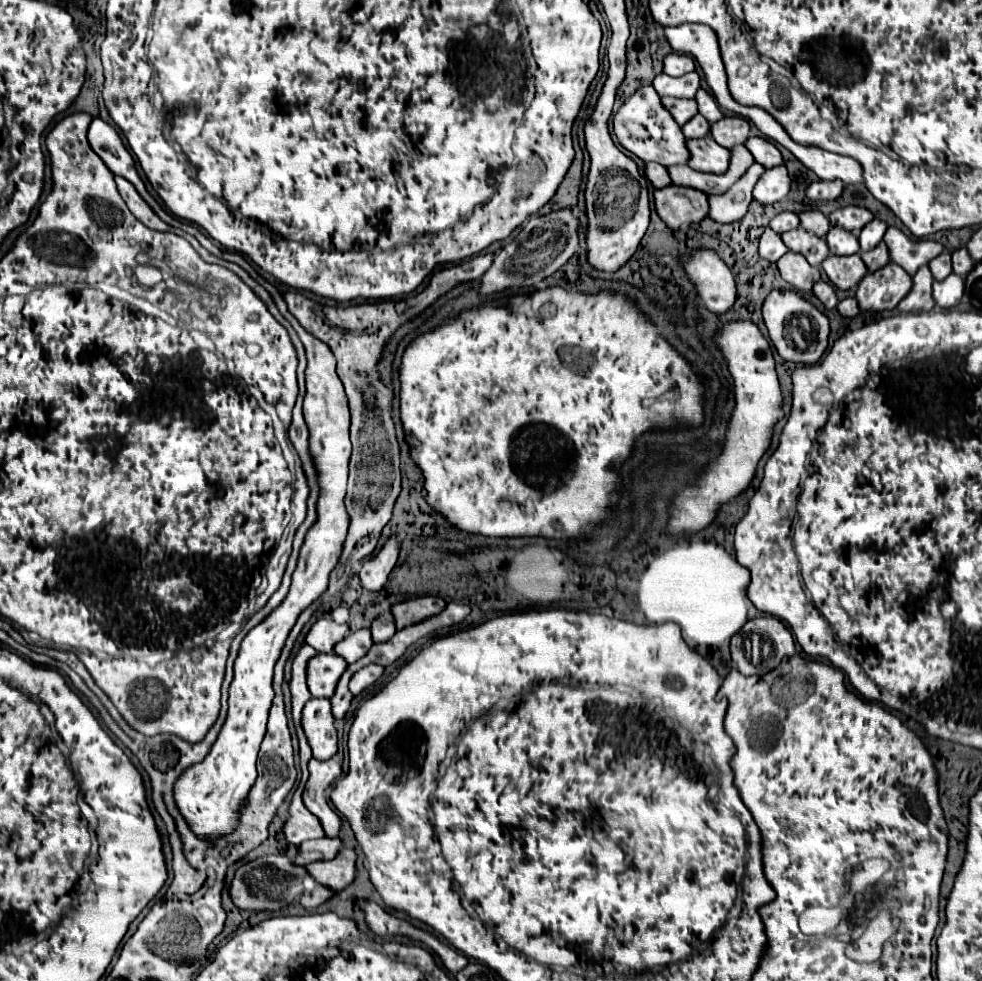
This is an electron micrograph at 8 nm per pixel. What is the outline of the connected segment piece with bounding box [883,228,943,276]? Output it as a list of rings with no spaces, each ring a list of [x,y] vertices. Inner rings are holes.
[[[889,228],[883,236],[883,242],[889,248],[891,262],[899,264],[909,276],[913,276],[919,266],[929,264],[939,252],[943,252],[943,246],[939,242],[911,240],[897,228]]]

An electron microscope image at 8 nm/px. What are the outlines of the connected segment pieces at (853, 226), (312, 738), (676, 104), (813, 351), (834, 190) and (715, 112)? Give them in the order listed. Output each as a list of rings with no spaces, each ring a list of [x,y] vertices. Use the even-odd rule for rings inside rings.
[[[845,206],[845,208],[837,208],[835,212],[831,212],[829,220],[833,226],[845,228],[849,232],[859,232],[867,222],[873,220],[873,214],[867,208]]]
[[[311,698],[303,708],[301,726],[313,750],[313,758],[327,760],[337,752],[337,730],[331,704],[325,698]]]
[[[661,98],[661,104],[671,112],[673,120],[679,122],[681,126],[691,120],[697,110],[695,110],[695,100],[681,100],[681,98]]]
[[[771,290],[763,304],[763,320],[769,330],[769,338],[779,356],[787,362],[815,364],[827,348],[829,320],[809,300],[797,296],[793,290]]]
[[[819,180],[819,182],[813,182],[807,186],[805,190],[805,196],[809,200],[835,200],[839,198],[843,192],[843,182],[839,180],[831,180],[831,182],[825,182],[825,180]]]
[[[697,90],[697,94],[695,94],[695,100],[697,100],[697,110],[699,110],[699,114],[701,116],[705,116],[711,124],[713,122],[717,122],[719,118],[723,118],[723,112],[719,110],[719,106],[717,106],[717,102],[711,98],[711,94],[707,92],[707,90]]]

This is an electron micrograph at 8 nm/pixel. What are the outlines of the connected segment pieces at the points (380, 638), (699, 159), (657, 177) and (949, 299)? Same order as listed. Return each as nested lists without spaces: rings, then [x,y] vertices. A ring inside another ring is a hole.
[[[379,616],[377,620],[373,620],[371,624],[371,636],[373,642],[385,642],[387,638],[391,638],[391,634],[395,634],[395,622],[391,616]]]
[[[711,136],[699,138],[699,140],[687,140],[689,150],[689,162],[693,170],[699,172],[711,172],[711,174],[723,174],[729,166],[729,150],[723,150],[717,146],[717,142],[711,140]]]
[[[647,162],[643,174],[655,188],[663,188],[663,186],[667,186],[671,182],[667,178],[667,168],[663,168],[661,164],[655,164],[655,162]]]
[[[949,274],[949,278],[945,278],[941,282],[933,282],[933,300],[941,308],[957,306],[961,302],[963,288],[965,288],[963,278],[959,278],[957,274]]]

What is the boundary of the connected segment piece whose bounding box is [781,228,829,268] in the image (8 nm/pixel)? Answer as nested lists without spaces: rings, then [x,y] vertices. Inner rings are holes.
[[[795,228],[791,232],[785,232],[785,234],[781,234],[781,238],[791,252],[803,254],[811,266],[819,268],[821,262],[829,256],[829,248],[827,248],[825,240],[819,236],[813,236],[811,232],[807,232],[803,228]]]

